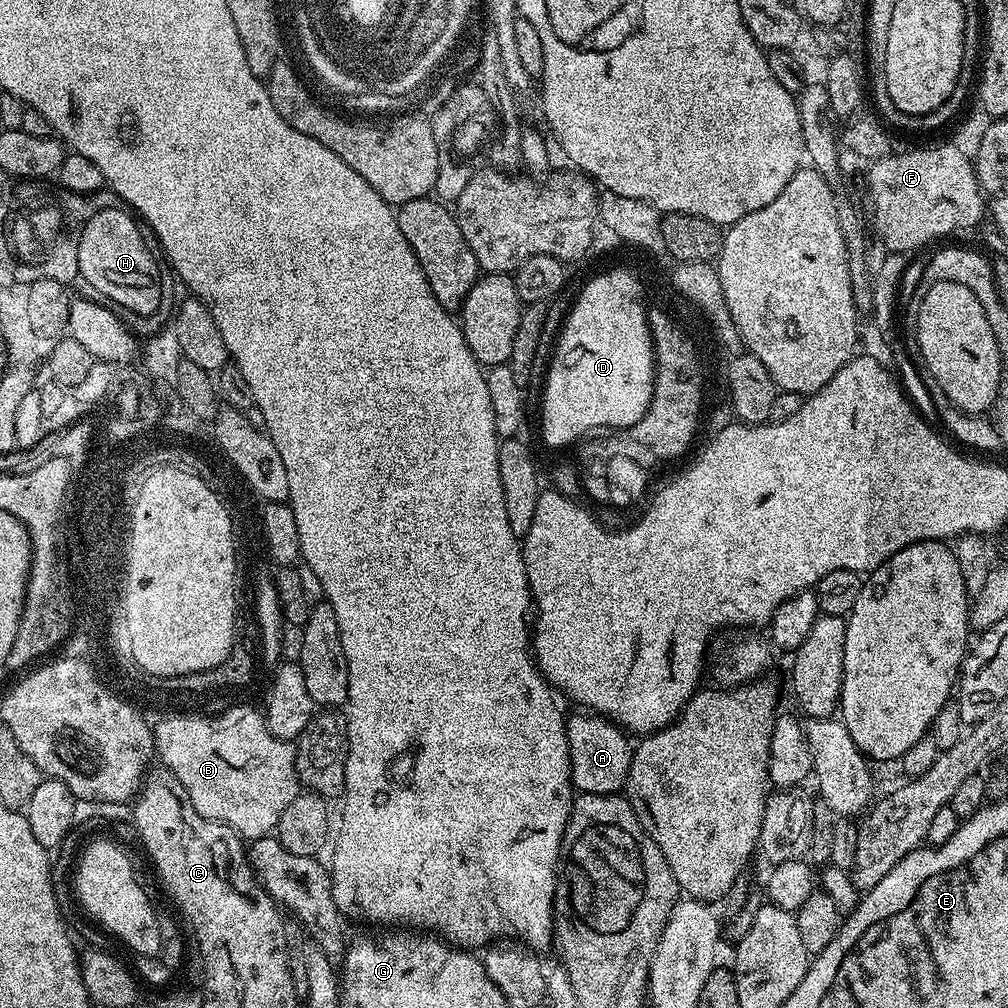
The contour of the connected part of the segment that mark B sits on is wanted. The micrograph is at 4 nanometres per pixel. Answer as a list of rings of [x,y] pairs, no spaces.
[[[238,706],[236,711],[232,712],[232,716],[228,716],[228,720],[217,720],[214,714],[207,714],[207,716],[164,716],[157,724],[154,724],[152,738],[154,752],[158,760],[160,756],[159,763],[172,771],[174,778],[178,778],[178,782],[182,782],[188,795],[188,801],[192,803],[194,810],[198,810],[198,814],[202,814],[202,818],[217,820],[220,824],[228,825],[229,828],[235,830],[237,836],[245,841],[259,840],[262,836],[275,833],[278,818],[282,818],[282,810],[286,810],[286,806],[290,806],[290,802],[294,802],[294,798],[301,795],[302,785],[296,773],[295,743],[291,740],[277,740],[275,736],[272,736],[263,715],[254,708]]]

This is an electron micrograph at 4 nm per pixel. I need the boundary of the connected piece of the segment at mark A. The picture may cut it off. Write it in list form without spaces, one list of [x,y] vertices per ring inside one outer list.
[[[584,710],[577,713],[577,716],[569,715],[566,720],[573,789],[580,794],[603,796],[623,793],[628,783],[634,751],[633,745],[628,745],[629,737],[620,725],[605,720],[603,716],[589,714]]]

